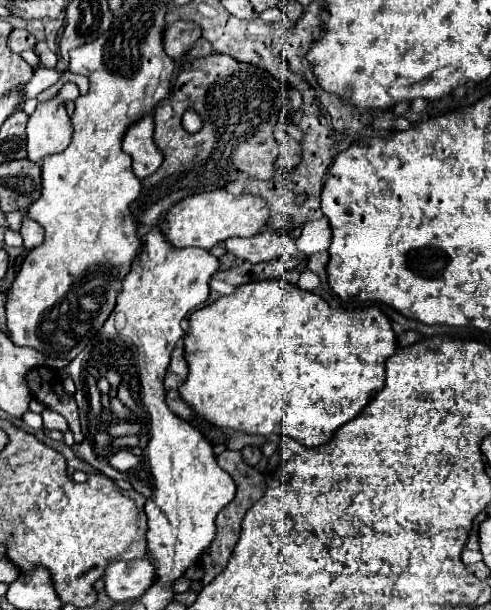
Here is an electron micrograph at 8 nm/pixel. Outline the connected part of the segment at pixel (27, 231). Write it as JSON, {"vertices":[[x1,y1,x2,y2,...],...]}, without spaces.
{"vertices":[[30,218,24,220,24,224,20,228,20,234,24,238,24,248,26,250,34,250,44,242,44,228,40,224,36,224,34,220,30,220]]}

